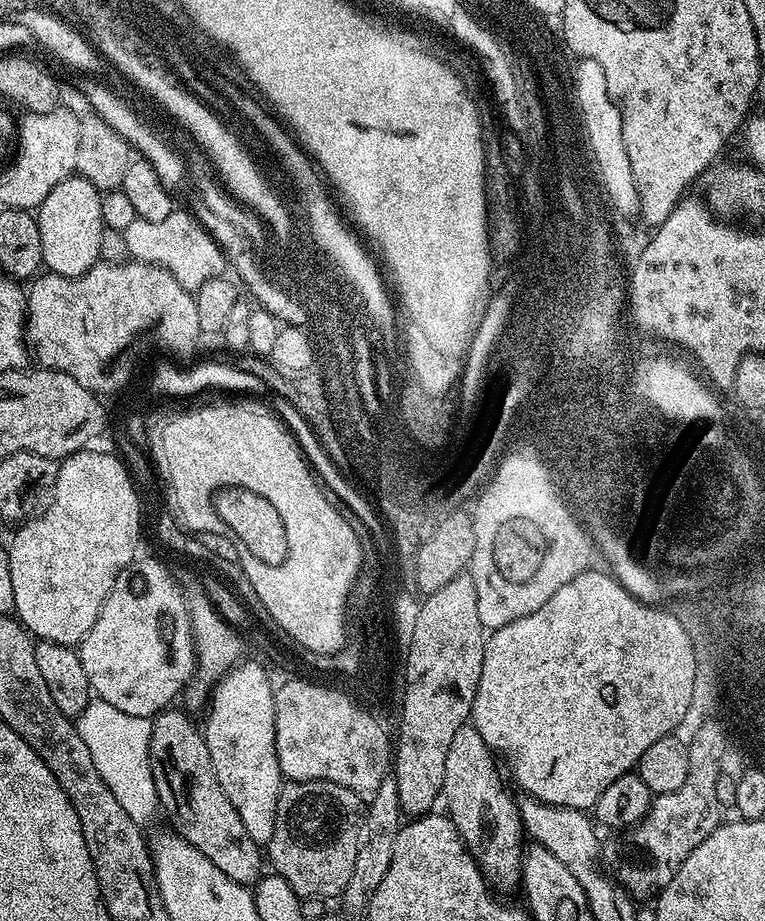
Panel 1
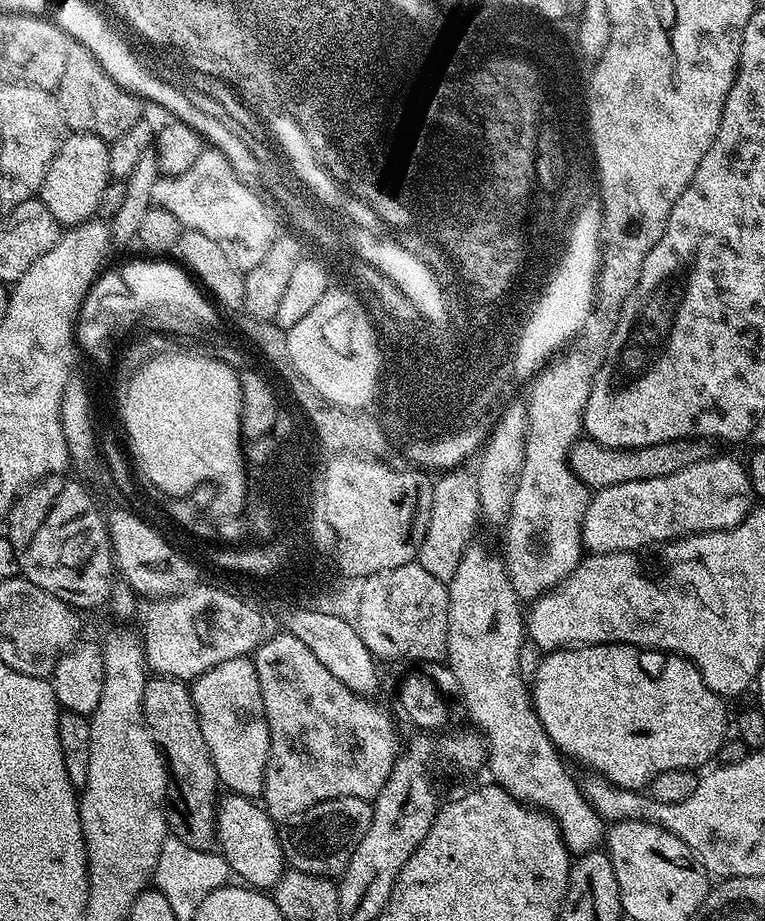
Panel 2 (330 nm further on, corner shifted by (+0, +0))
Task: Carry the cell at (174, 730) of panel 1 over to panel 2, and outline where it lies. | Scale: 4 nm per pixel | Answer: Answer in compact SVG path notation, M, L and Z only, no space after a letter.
M153 675L144 685L144 720L160 745L172 779L171 807L173 804L180 811L167 813L171 835L186 842L186 846L211 849L218 840L216 791L221 791L222 785L212 761L210 746L206 746L206 738L200 729L200 719L192 701L191 687L174 676Z

